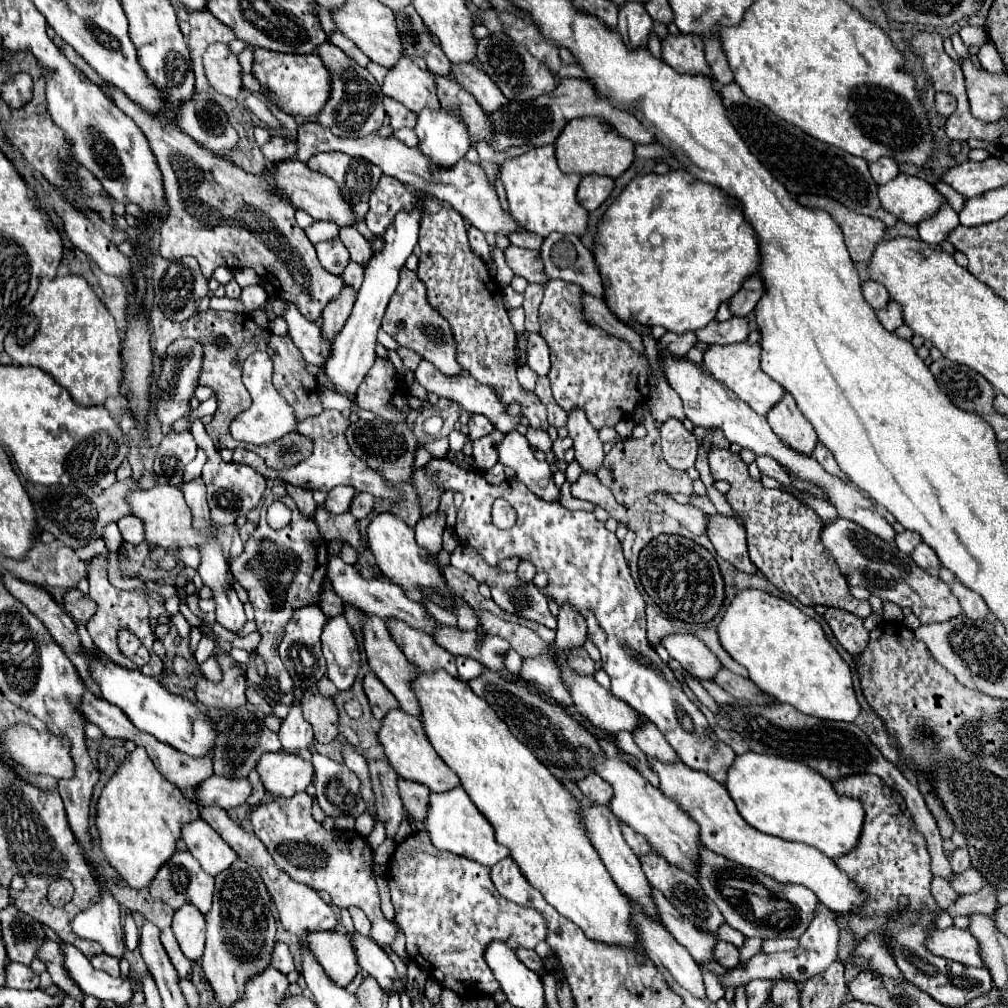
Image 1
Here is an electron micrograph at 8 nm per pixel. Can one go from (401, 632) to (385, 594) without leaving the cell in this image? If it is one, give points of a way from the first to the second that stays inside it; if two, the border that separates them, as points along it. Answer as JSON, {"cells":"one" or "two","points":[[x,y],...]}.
{"cells":"two","points":[[385,620],[389,617],[398,617],[411,625],[411,627],[431,634]]}

